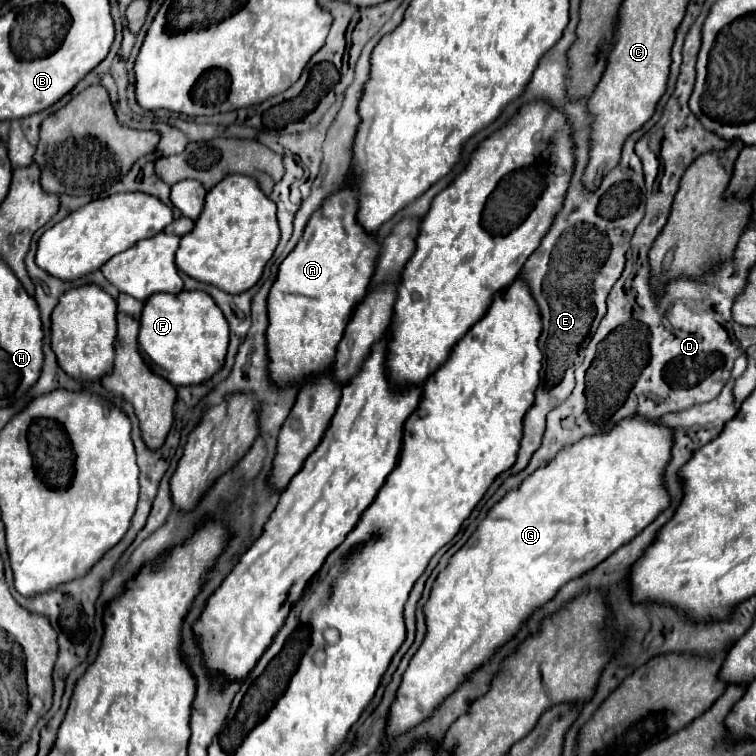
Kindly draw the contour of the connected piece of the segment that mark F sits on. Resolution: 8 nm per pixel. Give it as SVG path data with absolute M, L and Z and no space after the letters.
M182 290L180 294L152 294L144 302L138 344L142 354L160 368L160 374L174 386L200 384L214 376L224 362L228 348L228 322L210 294Z

